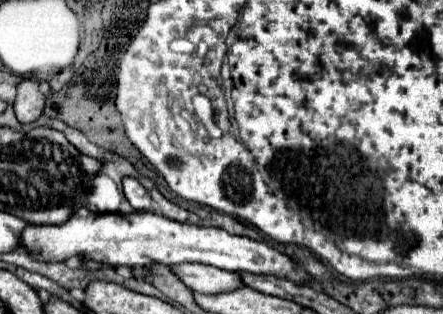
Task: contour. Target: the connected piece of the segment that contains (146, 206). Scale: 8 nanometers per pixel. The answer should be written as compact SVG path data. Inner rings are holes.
M123 178L123 194L133 210L151 210L149 192L135 178Z

